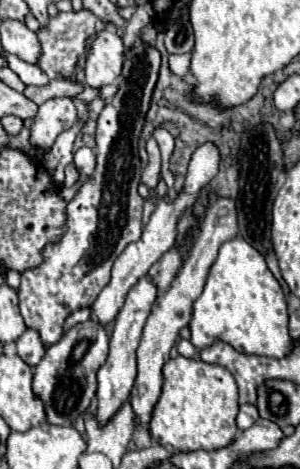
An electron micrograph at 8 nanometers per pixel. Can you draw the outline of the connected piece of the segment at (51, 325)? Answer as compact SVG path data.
M141 38L125 50L125 62L121 70L121 82L115 92L115 96L105 104L103 112L97 118L97 130L95 130L95 142L97 142L97 168L95 174L89 176L89 180L77 190L75 198L65 208L65 232L63 236L47 244L43 248L43 262L37 268L29 268L21 274L21 286L19 286L19 308L23 314L23 320L29 328L35 328L43 342L47 346L55 344L63 334L63 322L65 318L81 308L89 308L99 292L107 286L111 278L111 266L115 258L125 250L129 242L139 240L141 236L141 212L143 212L143 198L139 196L137 188L141 182L141 160L139 160L139 136L145 124L145 116L151 104L153 88L157 84L161 66L161 54L155 46L145 44Z

